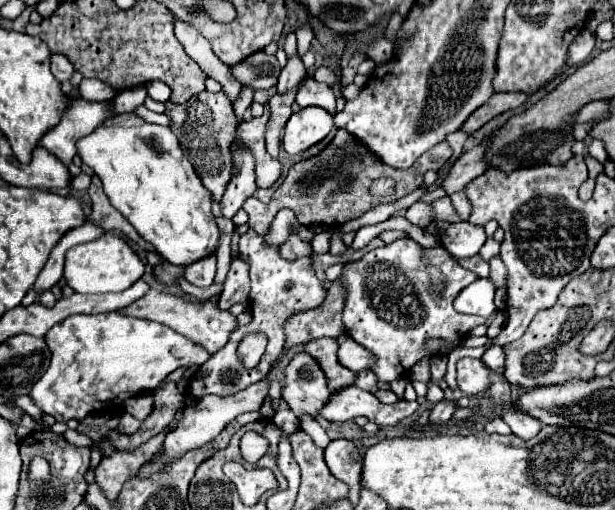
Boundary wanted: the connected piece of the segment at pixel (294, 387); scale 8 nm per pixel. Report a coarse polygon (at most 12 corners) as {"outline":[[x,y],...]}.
{"outline":[[306,352],[286,368],[282,398],[298,418],[330,400],[324,372]]}

